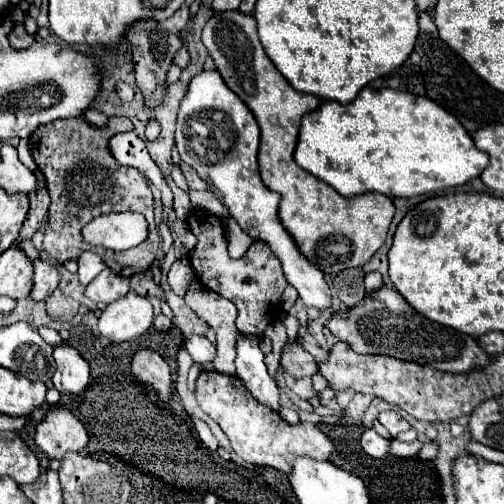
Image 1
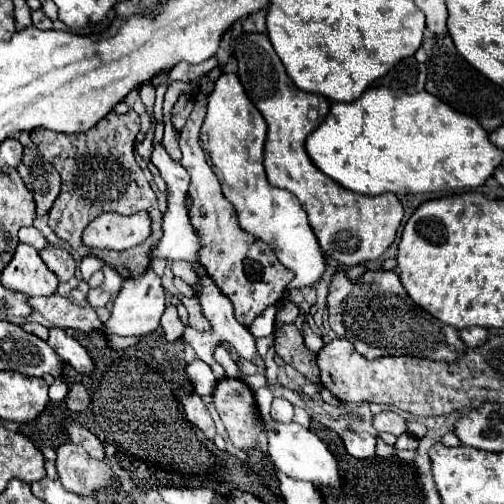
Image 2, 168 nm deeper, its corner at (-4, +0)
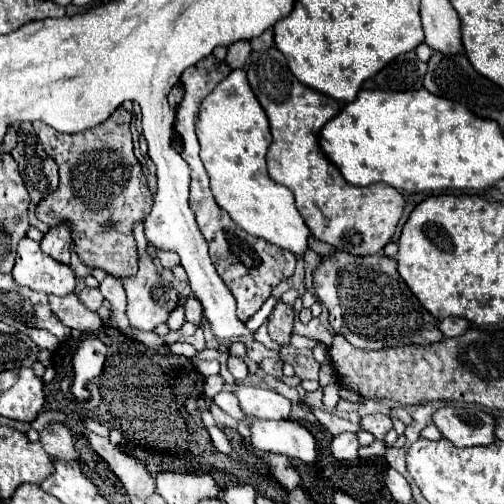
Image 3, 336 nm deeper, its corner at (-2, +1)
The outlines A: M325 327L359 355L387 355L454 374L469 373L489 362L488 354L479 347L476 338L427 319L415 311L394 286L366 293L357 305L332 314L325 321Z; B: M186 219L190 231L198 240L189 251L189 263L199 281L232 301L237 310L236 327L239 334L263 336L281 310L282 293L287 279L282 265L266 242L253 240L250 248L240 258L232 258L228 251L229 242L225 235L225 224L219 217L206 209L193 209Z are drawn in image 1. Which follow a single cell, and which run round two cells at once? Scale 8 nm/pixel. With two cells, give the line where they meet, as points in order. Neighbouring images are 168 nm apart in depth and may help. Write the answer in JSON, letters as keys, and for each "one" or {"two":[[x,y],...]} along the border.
{"A":"one","B":"one"}

